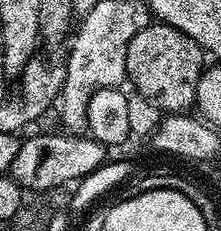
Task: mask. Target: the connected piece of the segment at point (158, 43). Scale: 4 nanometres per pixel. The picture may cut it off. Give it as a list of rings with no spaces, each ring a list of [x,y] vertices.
[[[153,21],[141,29],[141,33],[129,41],[129,53],[125,53],[127,79],[135,86],[132,88],[163,113],[187,113],[195,107],[195,90],[204,66],[203,48],[162,21]]]

